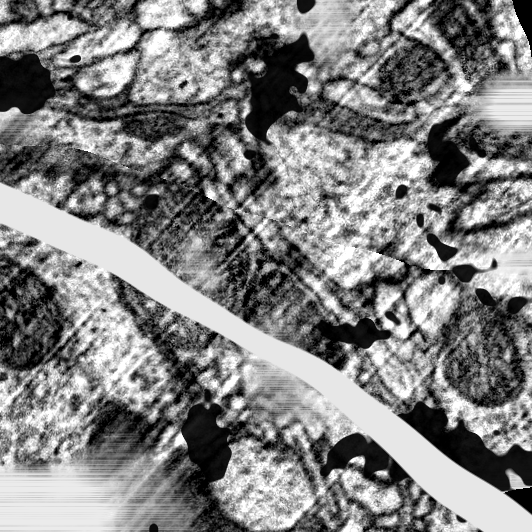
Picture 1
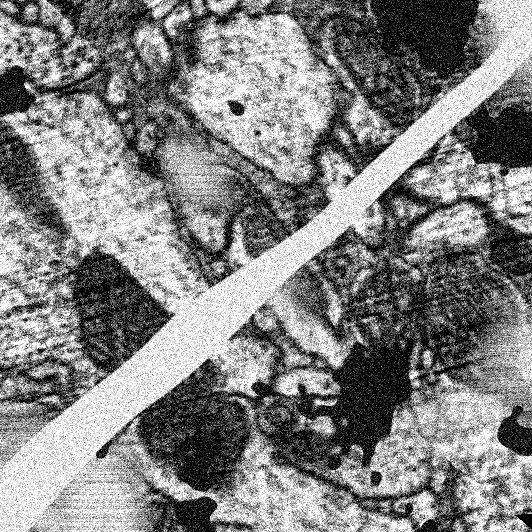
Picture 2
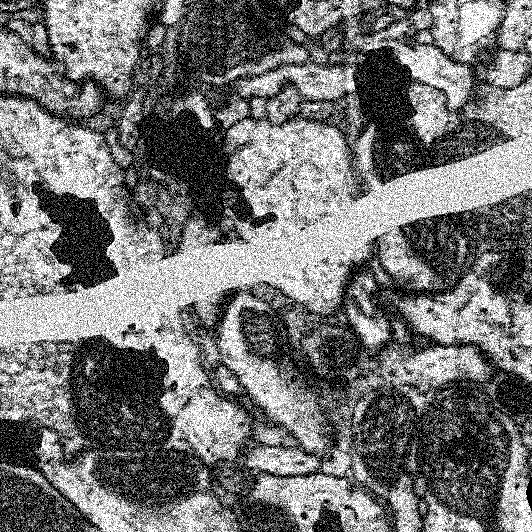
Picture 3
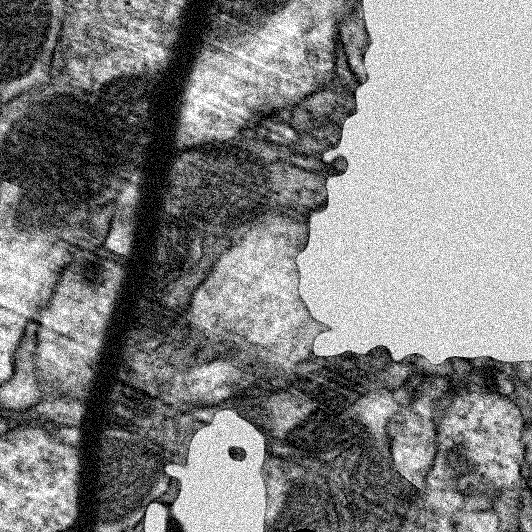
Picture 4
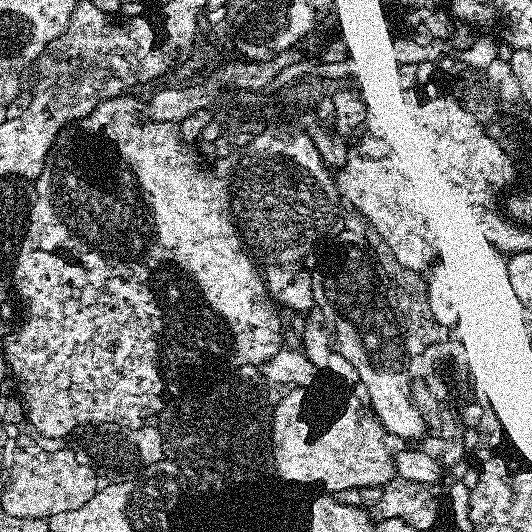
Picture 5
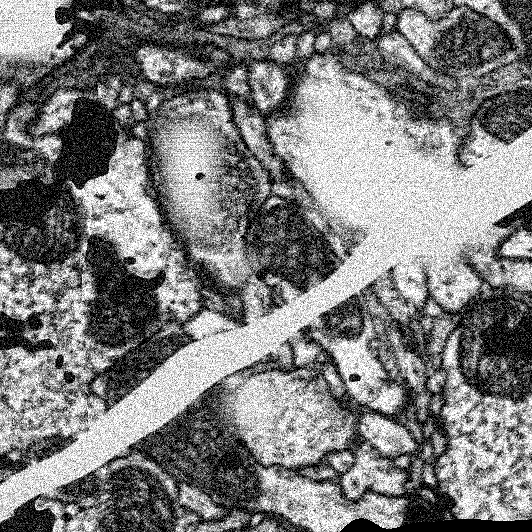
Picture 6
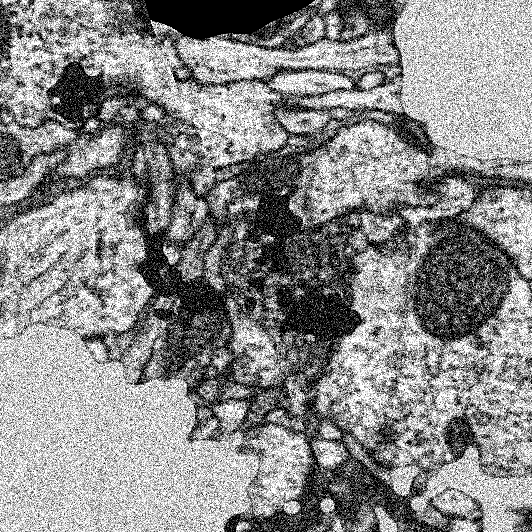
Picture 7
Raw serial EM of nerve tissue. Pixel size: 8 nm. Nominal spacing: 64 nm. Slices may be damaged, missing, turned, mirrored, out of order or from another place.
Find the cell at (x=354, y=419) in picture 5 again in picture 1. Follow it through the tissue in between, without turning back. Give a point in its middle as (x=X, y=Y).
(x=263, y=489)

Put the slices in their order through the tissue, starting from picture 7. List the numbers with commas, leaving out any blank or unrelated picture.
7, 1, 6, 5, 4, 2, 3

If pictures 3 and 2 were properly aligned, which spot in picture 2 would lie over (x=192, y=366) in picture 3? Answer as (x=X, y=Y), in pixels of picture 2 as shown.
(x=191, y=270)

